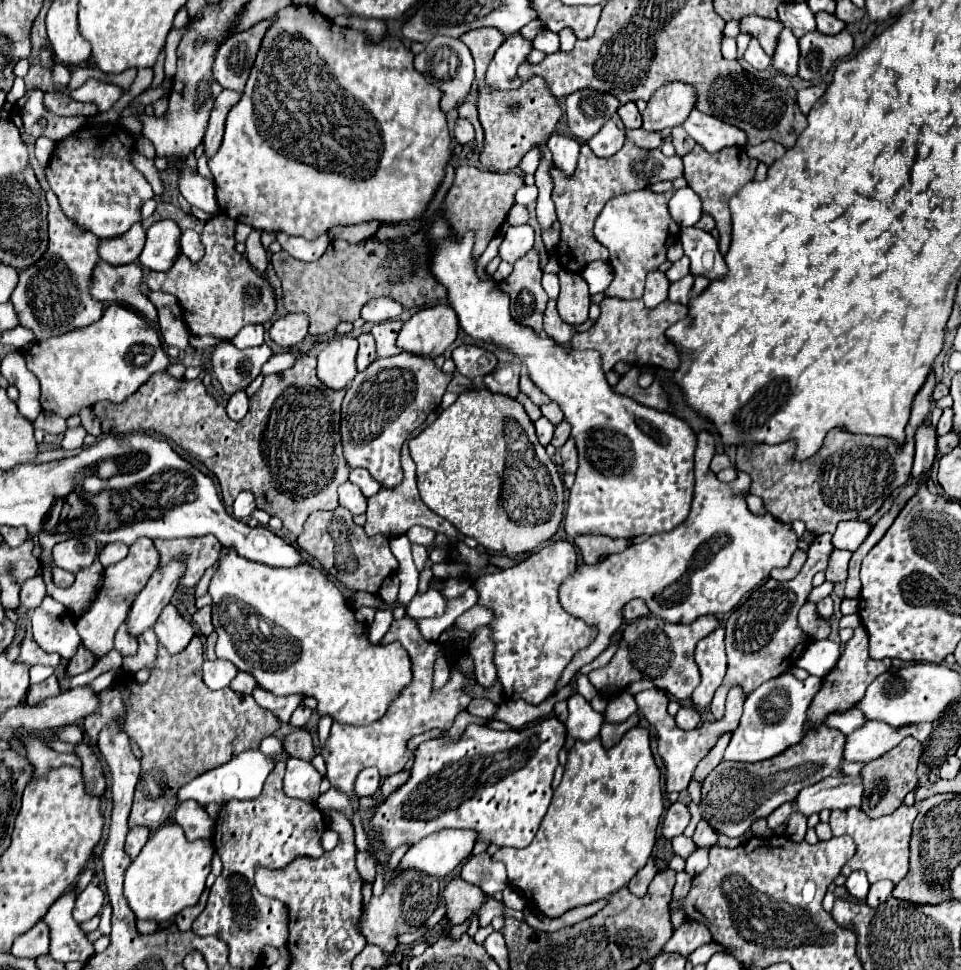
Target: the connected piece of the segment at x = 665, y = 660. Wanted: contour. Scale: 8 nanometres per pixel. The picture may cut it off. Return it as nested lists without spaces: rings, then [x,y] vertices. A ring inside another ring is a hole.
[[[703,615],[689,625],[667,623],[659,617],[637,619],[625,627],[623,637],[619,641],[619,649],[613,659],[605,667],[591,671],[587,677],[599,691],[599,695],[605,699],[623,693],[635,681],[649,679],[677,701],[687,701],[701,681],[697,663],[693,661],[695,645],[711,631],[715,631],[715,627],[719,627],[719,621],[713,615]]]

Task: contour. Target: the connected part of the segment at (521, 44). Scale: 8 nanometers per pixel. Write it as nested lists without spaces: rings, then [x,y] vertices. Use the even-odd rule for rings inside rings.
[[[519,33],[507,37],[487,67],[485,85],[493,91],[519,89],[521,79],[517,77],[517,67],[525,63],[525,57],[531,49],[531,41],[523,39]]]

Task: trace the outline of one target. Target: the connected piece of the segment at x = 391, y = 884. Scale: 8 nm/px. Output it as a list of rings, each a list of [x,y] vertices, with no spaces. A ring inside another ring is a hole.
[[[385,869],[385,889],[379,897],[371,897],[371,901],[363,907],[359,931],[367,939],[367,945],[377,945],[385,953],[393,953],[397,947],[397,935],[399,933],[413,933],[419,927],[427,923],[427,919],[433,915],[433,911],[439,905],[439,881],[435,877],[423,875],[423,871],[387,871]]]

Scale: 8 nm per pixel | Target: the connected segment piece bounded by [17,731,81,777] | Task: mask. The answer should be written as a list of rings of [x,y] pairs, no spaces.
[[[19,731],[17,735],[23,737],[25,749],[27,749],[27,757],[35,767],[35,777],[41,777],[43,773],[47,773],[51,769],[57,769],[61,765],[81,767],[81,759],[77,757],[77,753],[57,753],[57,751],[45,747],[43,741],[37,739],[37,737],[29,737],[23,731]]]

